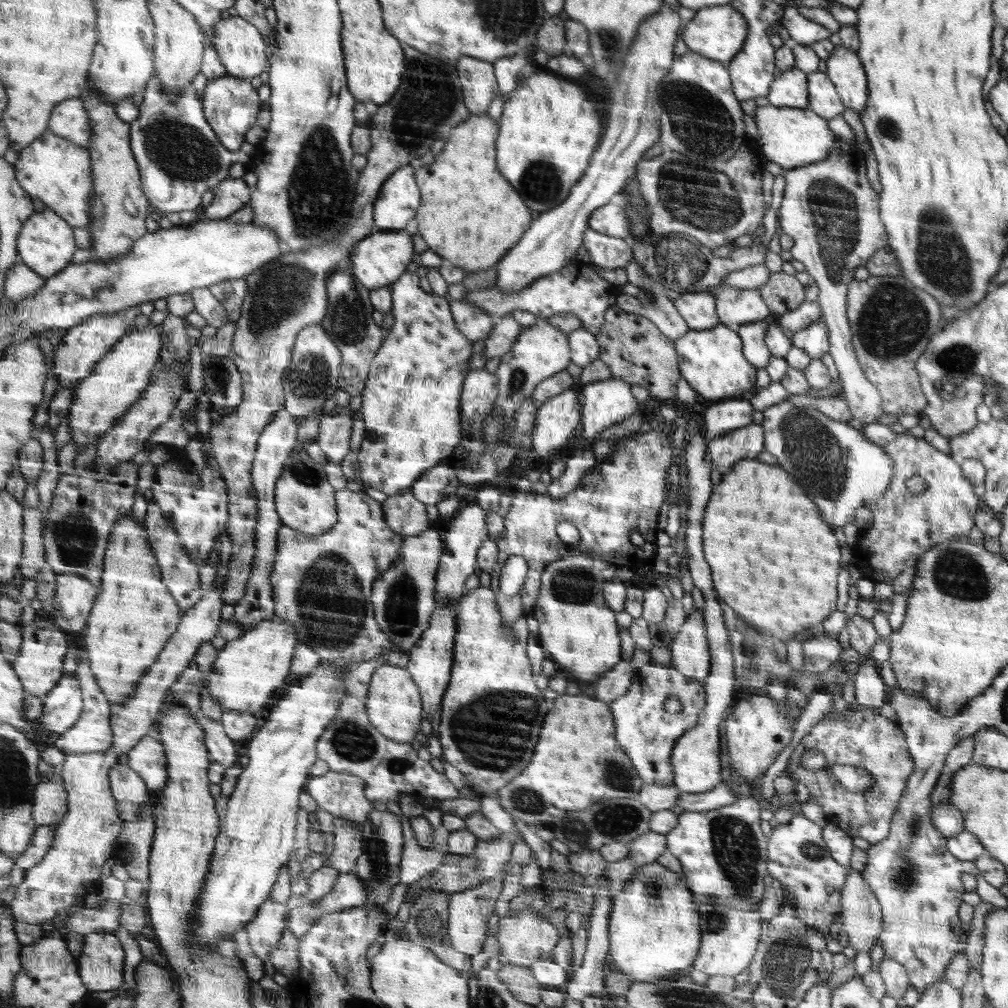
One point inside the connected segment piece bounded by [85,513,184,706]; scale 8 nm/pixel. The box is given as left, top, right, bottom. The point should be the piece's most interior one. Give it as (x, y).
(136, 615)

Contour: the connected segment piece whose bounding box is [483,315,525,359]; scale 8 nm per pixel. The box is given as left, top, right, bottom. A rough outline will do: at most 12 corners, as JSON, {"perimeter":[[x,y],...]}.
{"perimeter":[[511,315],[497,319],[484,341],[487,359],[506,354],[524,328]]}

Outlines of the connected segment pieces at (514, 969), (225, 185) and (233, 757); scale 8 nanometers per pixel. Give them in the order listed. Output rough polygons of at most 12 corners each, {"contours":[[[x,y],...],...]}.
{"contours":[[[504,962],[498,975],[520,1001],[540,1004],[529,967]],[[242,177],[226,179],[206,208],[211,220],[230,219],[250,202]],[[205,715],[198,720],[207,729],[212,760],[227,769],[240,756],[235,740],[223,721]]]}

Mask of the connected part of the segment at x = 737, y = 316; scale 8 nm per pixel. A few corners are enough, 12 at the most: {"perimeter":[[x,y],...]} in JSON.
{"perimeter":[[721,285],[715,298],[720,323],[760,322],[770,314],[758,289]]}

